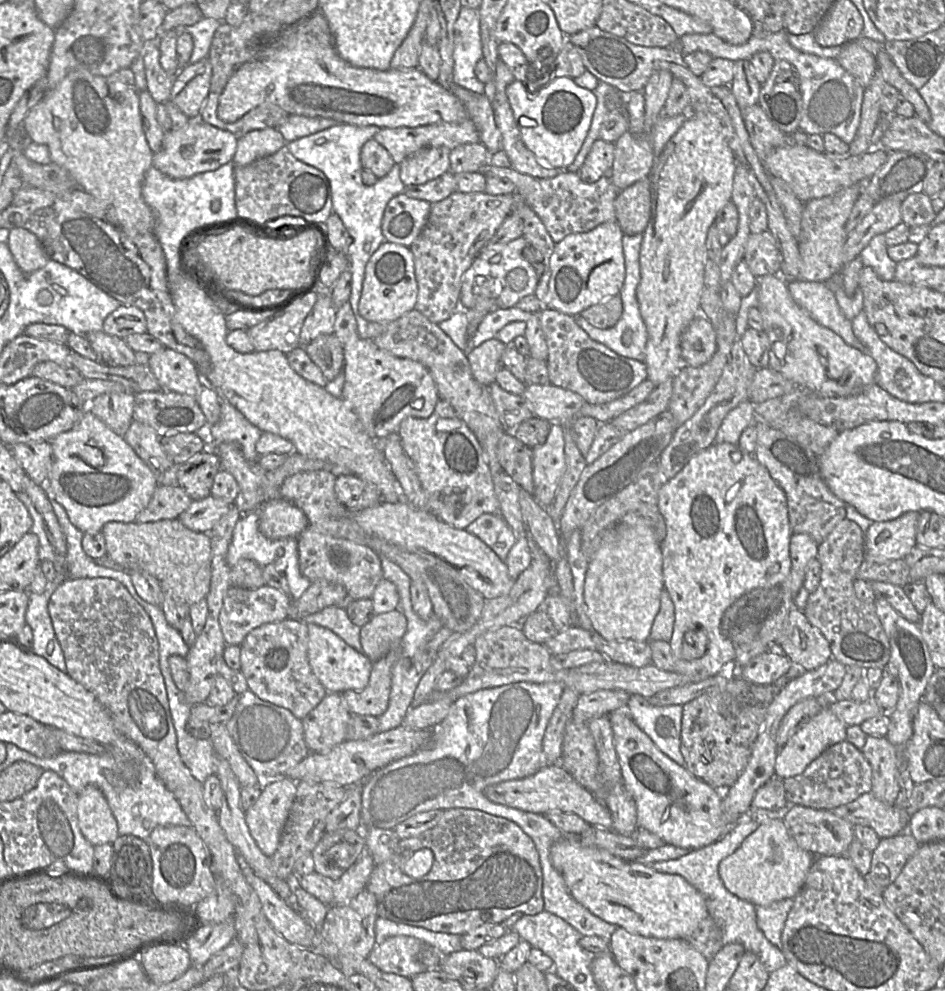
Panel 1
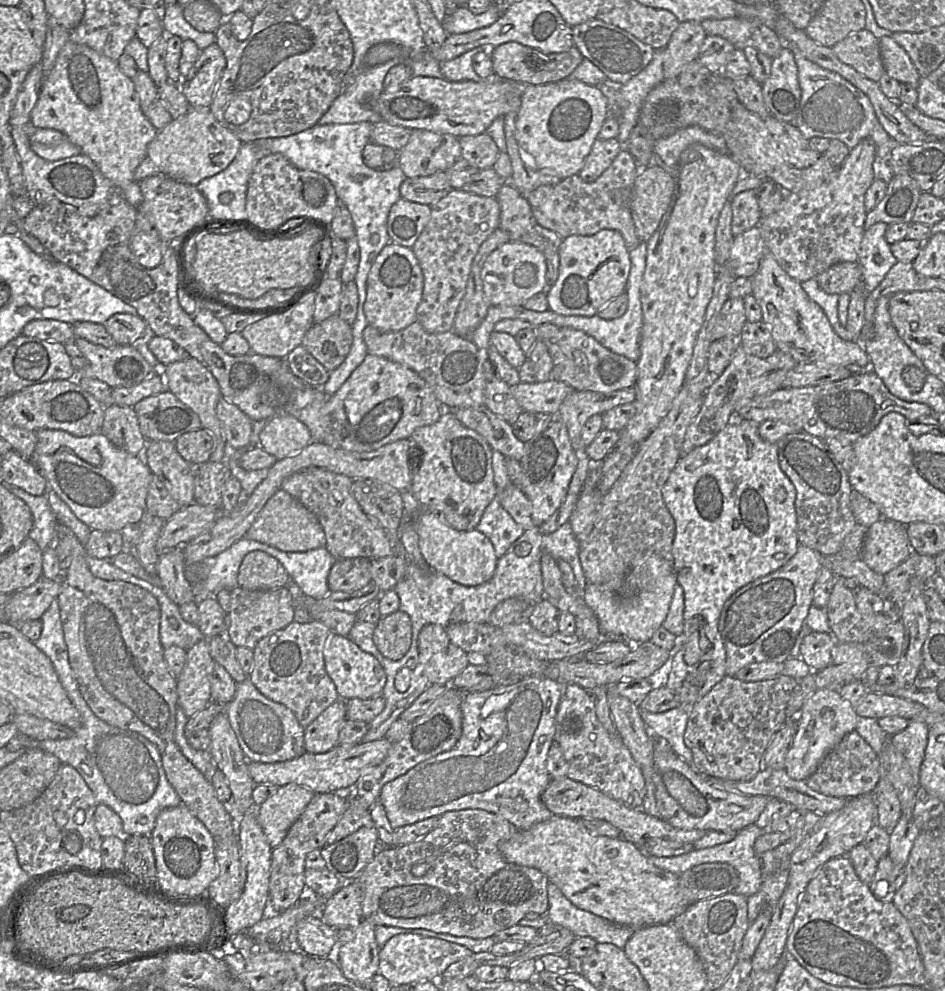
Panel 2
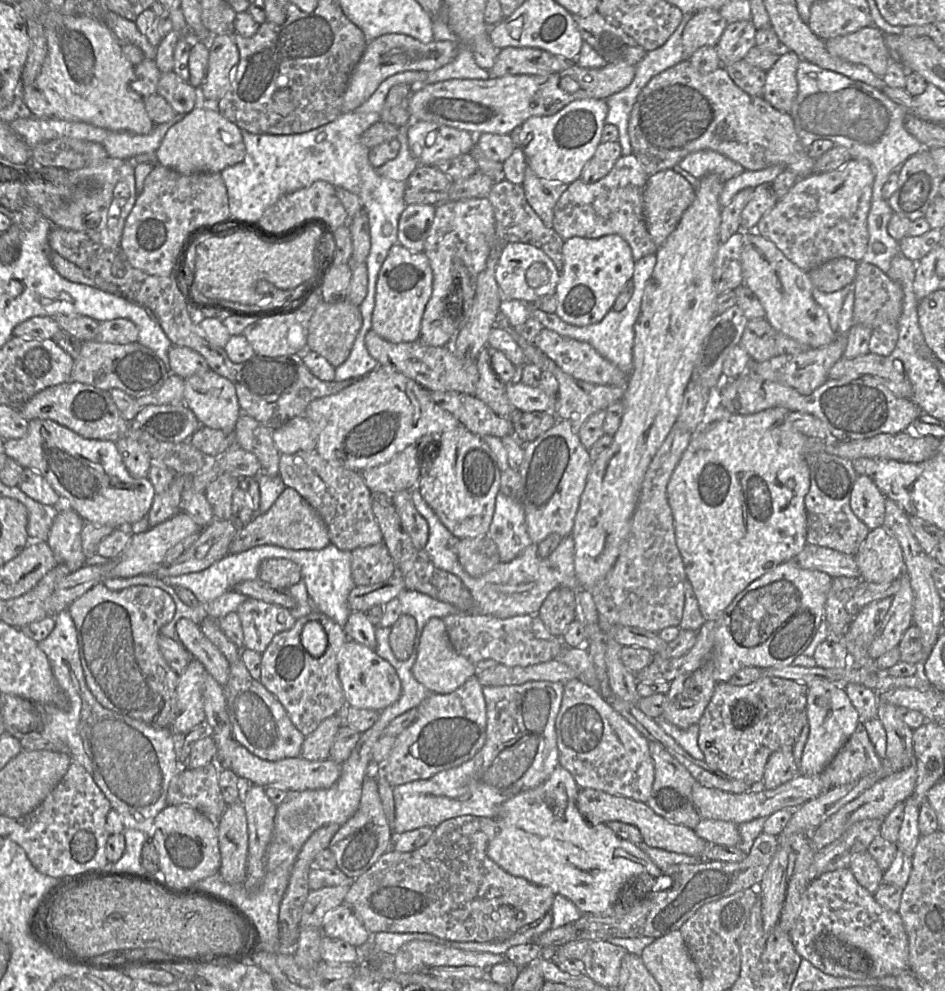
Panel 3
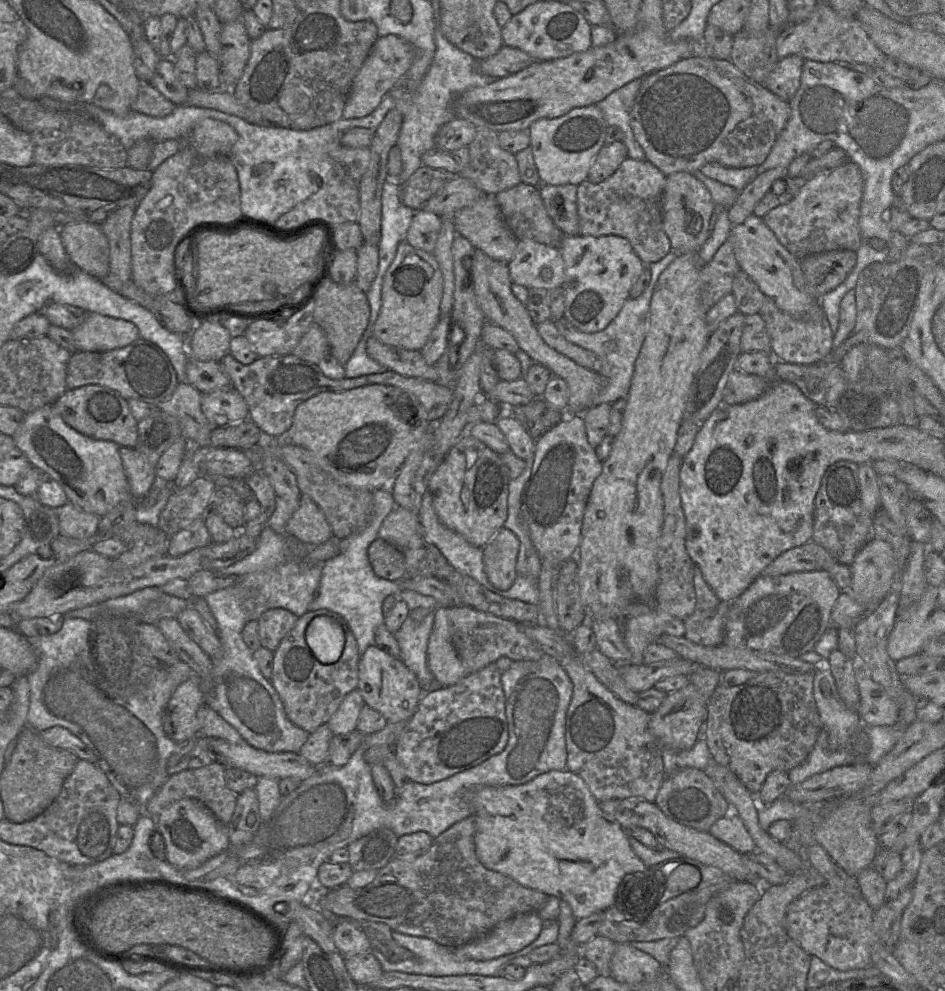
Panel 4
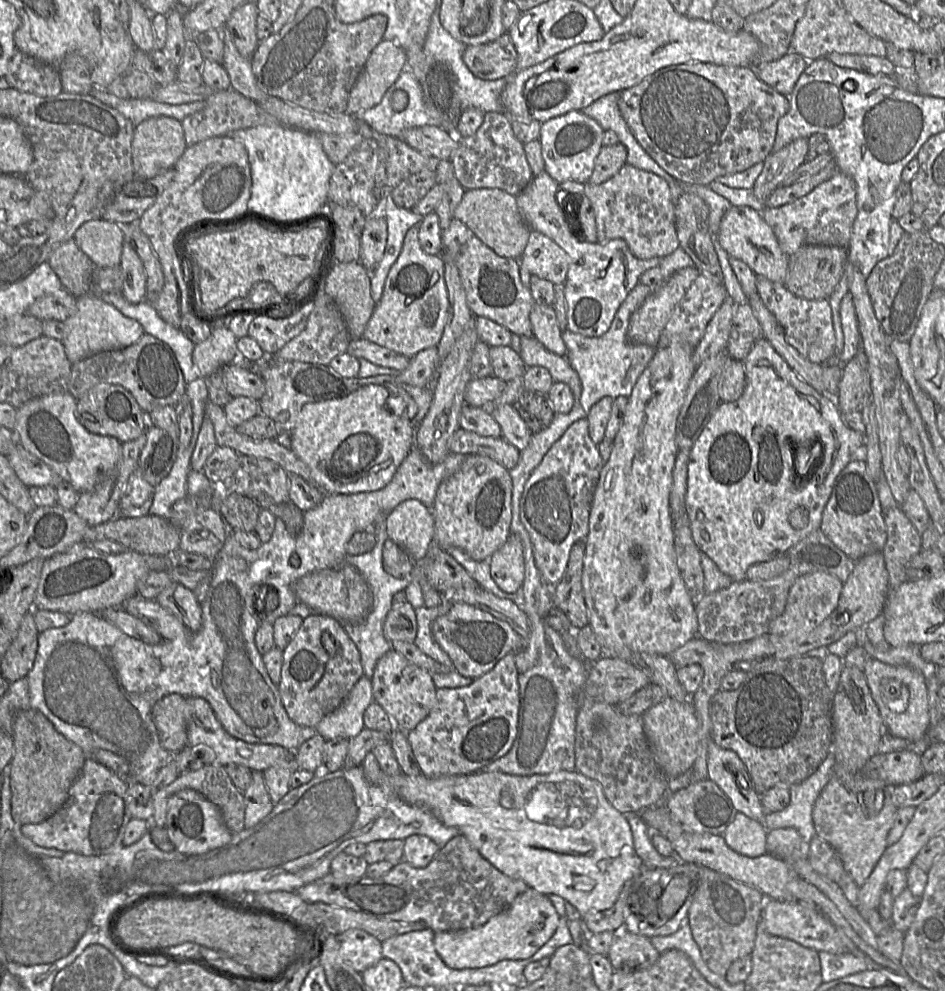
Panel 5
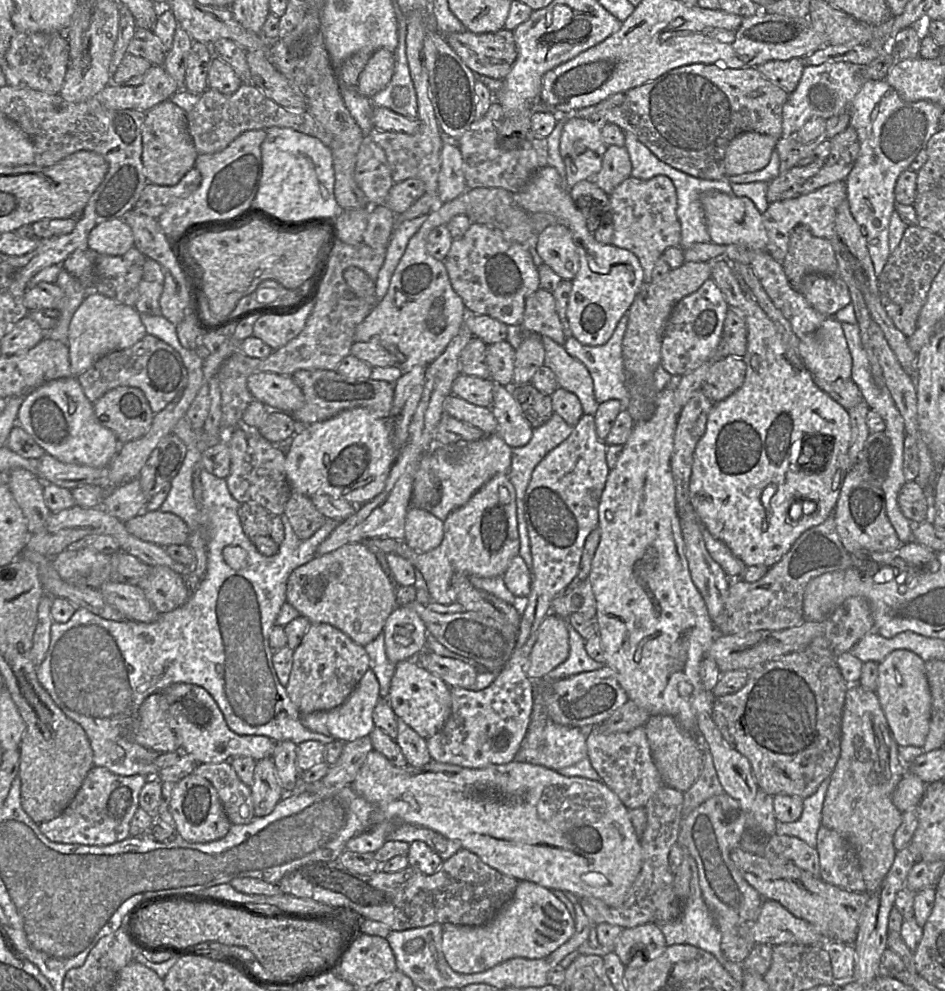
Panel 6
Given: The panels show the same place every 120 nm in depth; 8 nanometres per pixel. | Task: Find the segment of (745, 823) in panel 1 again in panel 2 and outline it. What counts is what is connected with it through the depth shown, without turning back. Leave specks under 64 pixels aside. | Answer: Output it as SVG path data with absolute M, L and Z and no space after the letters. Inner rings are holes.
M750 824L737 832L737 835L733 840L727 843L719 844L711 848L693 850L686 854L672 857L657 857L648 856L650 862L656 867L671 872L677 876L680 876L687 870L704 863L721 862L731 865L737 872L739 877L739 883L737 887L731 893L736 893L750 897L757 893L763 882L762 863L754 852L754 844L757 838L763 833L761 828L758 828L756 824Z

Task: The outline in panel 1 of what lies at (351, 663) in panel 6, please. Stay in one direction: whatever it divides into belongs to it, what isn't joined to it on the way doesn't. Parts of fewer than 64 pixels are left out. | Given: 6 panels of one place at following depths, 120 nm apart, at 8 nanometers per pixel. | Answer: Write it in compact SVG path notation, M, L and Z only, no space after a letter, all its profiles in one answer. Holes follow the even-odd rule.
M290 618L264 624L249 632L240 644L240 671L248 689L262 700L288 709L300 720L328 693L309 665L307 624Z

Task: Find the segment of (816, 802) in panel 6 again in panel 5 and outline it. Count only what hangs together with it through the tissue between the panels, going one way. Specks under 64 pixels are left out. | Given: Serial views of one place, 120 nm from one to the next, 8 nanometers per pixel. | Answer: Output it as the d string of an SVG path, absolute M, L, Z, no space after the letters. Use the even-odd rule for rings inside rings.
M829 752L818 769L807 779L790 786L790 803L783 810L765 815L765 828L794 828L810 843L815 837L813 809L816 800L832 776L835 755Z

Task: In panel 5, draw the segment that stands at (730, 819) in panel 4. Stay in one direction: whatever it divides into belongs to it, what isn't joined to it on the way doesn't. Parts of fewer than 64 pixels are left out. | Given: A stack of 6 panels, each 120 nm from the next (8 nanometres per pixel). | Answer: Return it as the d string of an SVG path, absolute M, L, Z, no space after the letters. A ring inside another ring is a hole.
M738 812L722 837L732 850L748 857L758 857L767 853L767 834L763 824Z

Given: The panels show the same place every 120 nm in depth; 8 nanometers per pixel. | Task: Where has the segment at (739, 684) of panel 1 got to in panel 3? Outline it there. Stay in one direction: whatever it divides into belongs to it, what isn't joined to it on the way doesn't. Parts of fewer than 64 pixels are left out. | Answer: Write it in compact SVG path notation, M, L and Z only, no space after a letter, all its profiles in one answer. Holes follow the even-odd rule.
M763 676L746 686L729 682L717 683L713 696L698 722L698 745L704 754L704 762L725 775L759 786L762 783L769 756L785 746L794 746L803 727L808 725L808 685L775 676Z

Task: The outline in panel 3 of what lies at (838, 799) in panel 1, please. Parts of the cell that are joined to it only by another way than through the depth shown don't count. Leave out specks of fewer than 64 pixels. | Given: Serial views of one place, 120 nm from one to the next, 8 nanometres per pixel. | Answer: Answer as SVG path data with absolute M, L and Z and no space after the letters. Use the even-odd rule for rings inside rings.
M860 723L847 742L820 773L825 788L847 785L879 771L883 760L876 754L866 729Z

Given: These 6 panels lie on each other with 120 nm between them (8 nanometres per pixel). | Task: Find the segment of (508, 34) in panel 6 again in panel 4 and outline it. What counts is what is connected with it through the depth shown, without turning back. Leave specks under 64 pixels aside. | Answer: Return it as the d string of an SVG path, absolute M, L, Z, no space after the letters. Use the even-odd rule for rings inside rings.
M503 44L493 56L477 61L476 69L484 75L503 78L521 71L535 61L524 51Z

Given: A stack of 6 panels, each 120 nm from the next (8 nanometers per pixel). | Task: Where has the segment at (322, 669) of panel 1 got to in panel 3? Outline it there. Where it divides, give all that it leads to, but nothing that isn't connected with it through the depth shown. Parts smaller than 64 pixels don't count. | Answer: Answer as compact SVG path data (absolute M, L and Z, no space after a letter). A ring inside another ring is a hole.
M349 638L338 653L338 676L345 703L350 706L382 711L401 695L401 681L394 667L374 649Z

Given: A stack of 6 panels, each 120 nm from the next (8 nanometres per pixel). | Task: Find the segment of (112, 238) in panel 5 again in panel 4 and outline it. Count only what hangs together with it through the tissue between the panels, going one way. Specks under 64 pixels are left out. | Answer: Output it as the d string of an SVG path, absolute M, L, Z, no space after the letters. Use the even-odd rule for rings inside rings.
M74 222L60 226L59 230L72 265L102 279L110 273L110 247L99 224Z

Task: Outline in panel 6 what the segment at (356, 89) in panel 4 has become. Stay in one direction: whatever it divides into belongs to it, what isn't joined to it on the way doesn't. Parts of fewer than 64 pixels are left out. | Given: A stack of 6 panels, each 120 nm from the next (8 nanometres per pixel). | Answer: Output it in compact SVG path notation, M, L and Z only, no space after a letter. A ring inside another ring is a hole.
M387 49L377 50L359 77L358 93L371 99L387 86L393 76L394 68L394 53Z

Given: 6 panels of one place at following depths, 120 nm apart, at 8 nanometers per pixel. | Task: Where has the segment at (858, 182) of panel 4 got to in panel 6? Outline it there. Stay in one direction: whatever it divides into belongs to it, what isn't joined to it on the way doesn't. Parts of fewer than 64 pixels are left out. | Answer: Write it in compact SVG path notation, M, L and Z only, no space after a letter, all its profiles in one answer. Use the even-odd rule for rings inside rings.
M837 181L808 194L769 203L768 208L762 214L762 219L768 236L767 250L772 257L777 261L783 261L788 252L790 234L799 224L808 226L816 237L829 240L835 236L837 208L845 199L847 199L846 182Z

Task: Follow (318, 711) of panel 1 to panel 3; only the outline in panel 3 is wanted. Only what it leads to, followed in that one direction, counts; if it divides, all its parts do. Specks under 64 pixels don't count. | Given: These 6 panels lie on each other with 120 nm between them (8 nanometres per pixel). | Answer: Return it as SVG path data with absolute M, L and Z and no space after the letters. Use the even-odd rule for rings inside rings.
M338 714L324 719L305 737L300 756L311 761L328 759L335 736L342 725L343 721Z

